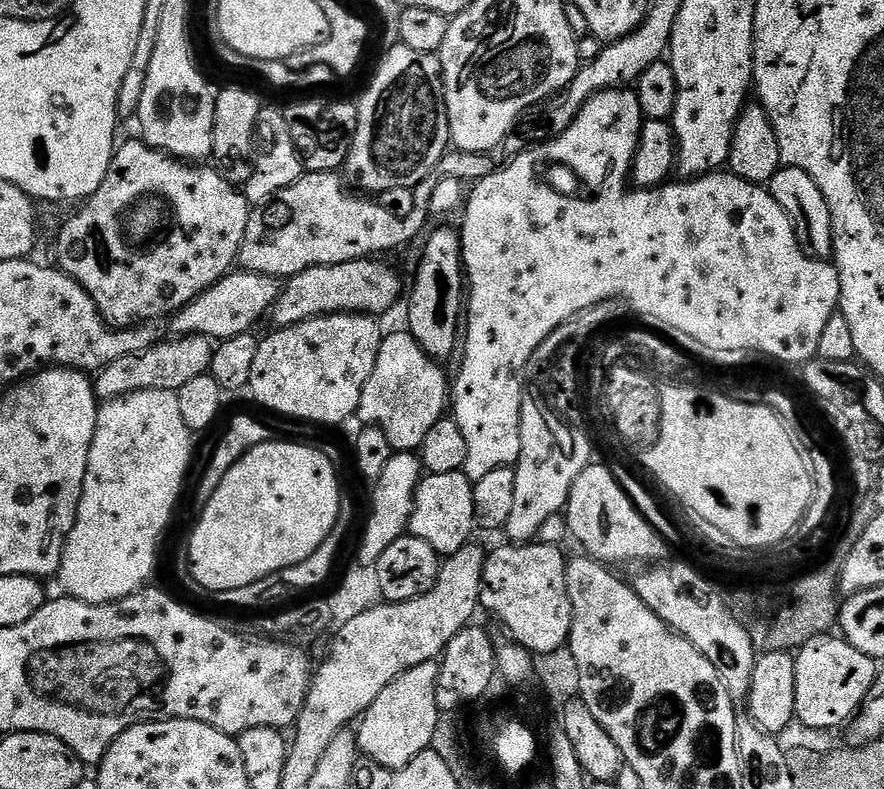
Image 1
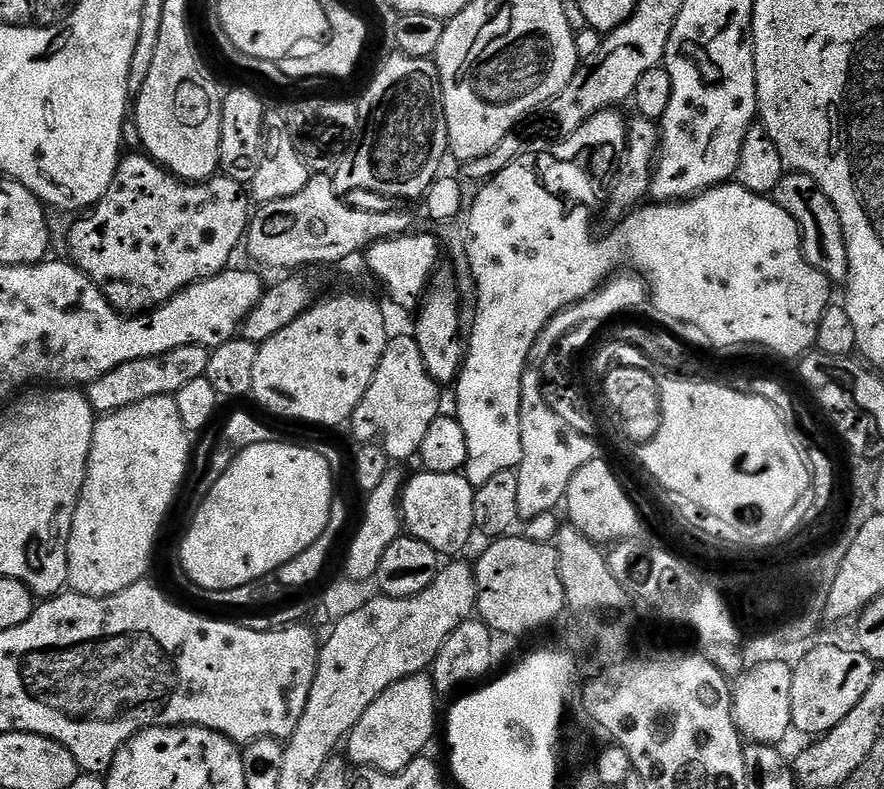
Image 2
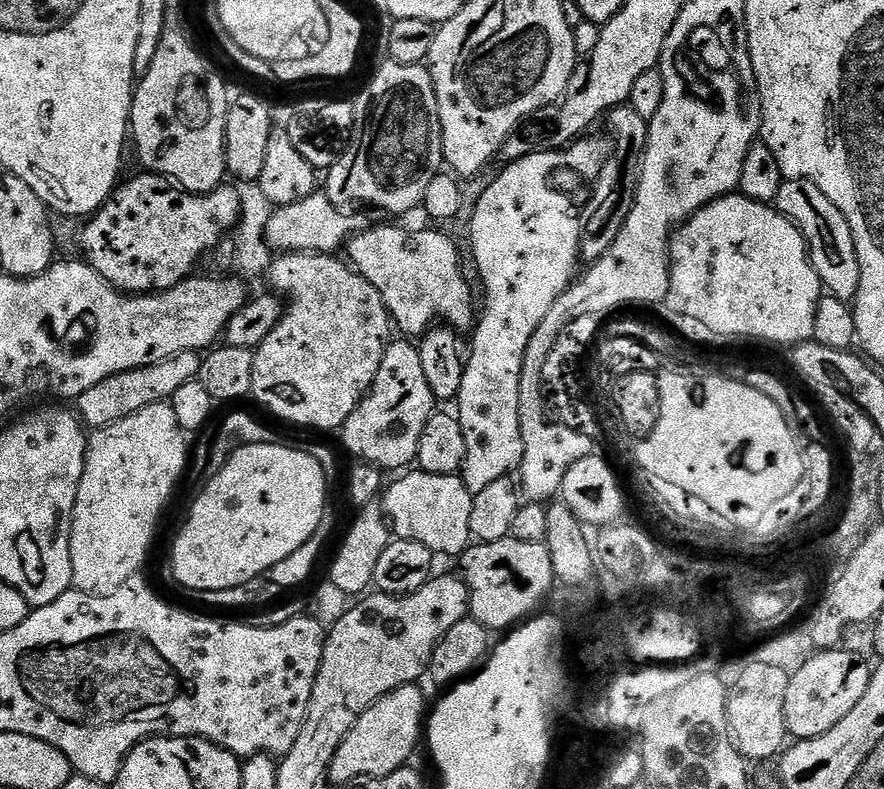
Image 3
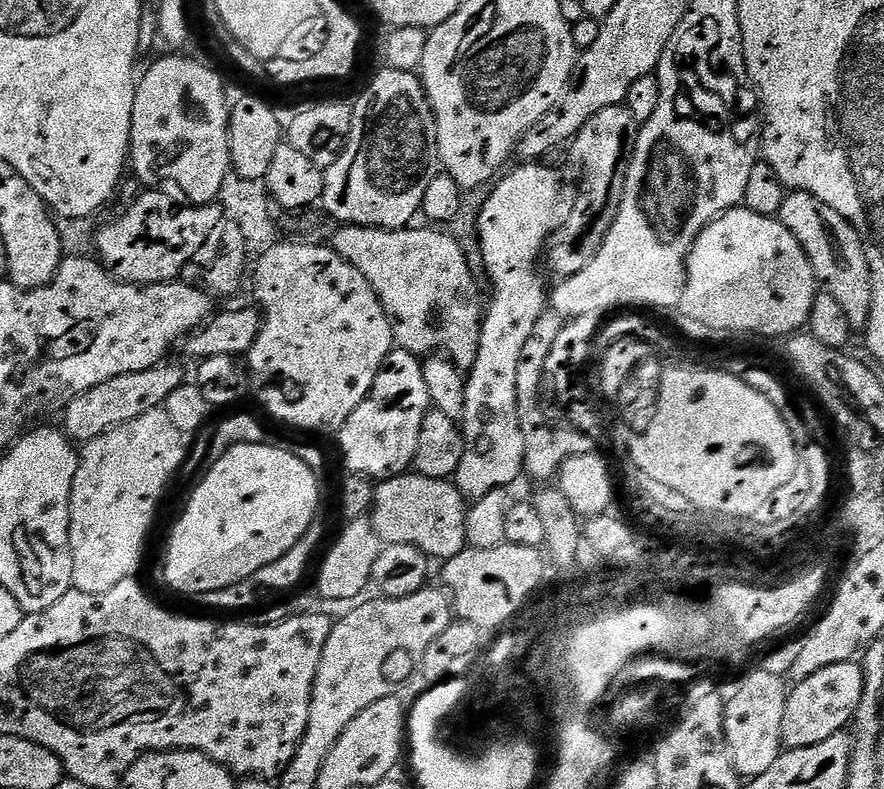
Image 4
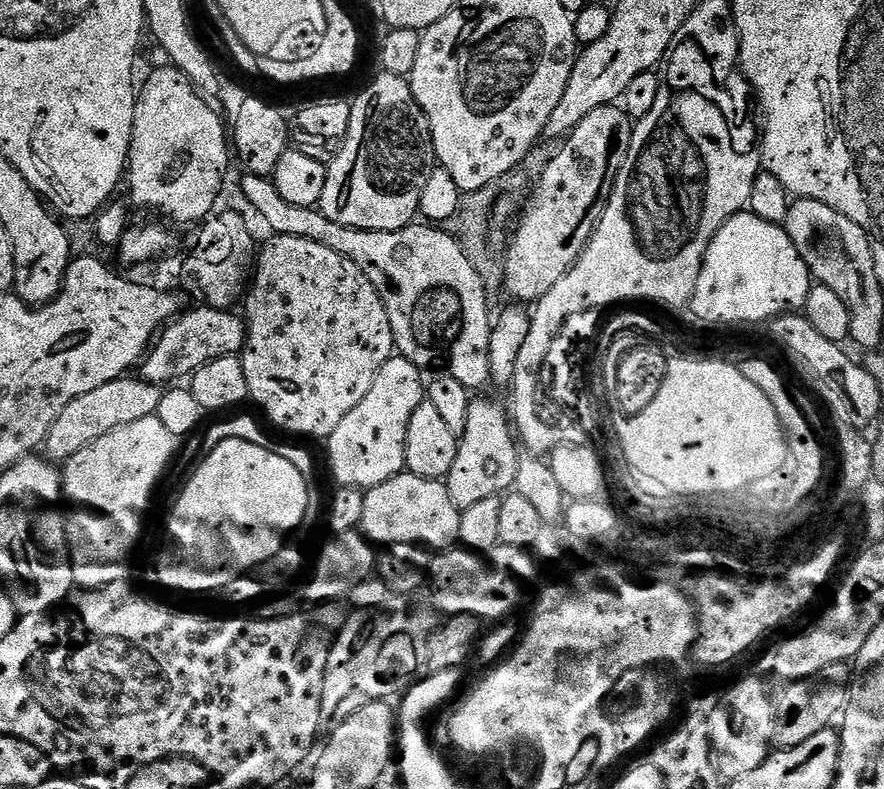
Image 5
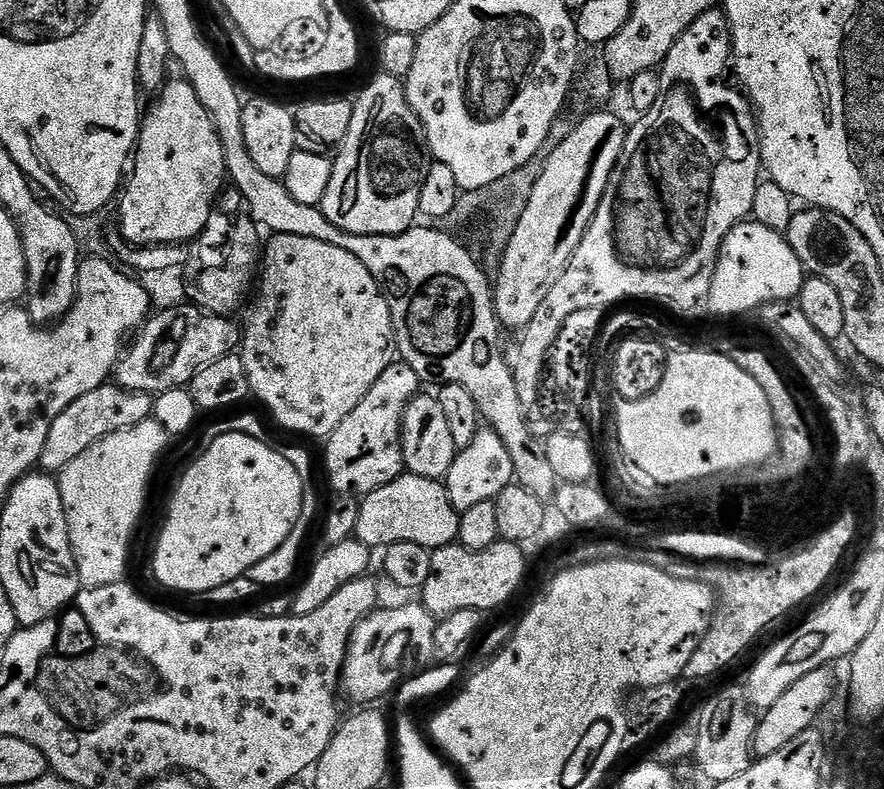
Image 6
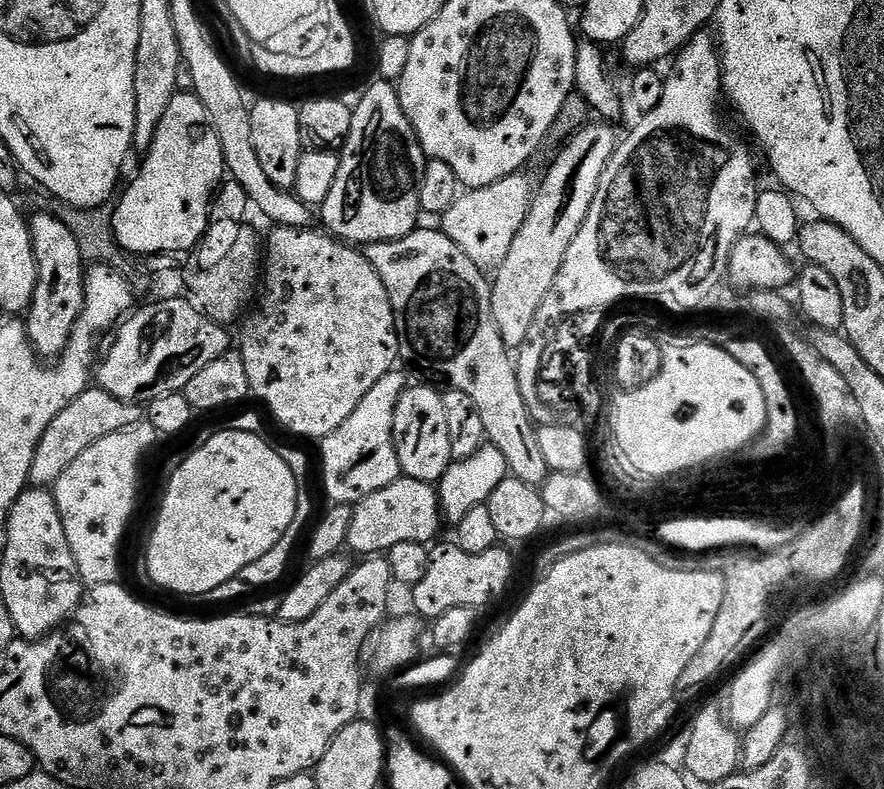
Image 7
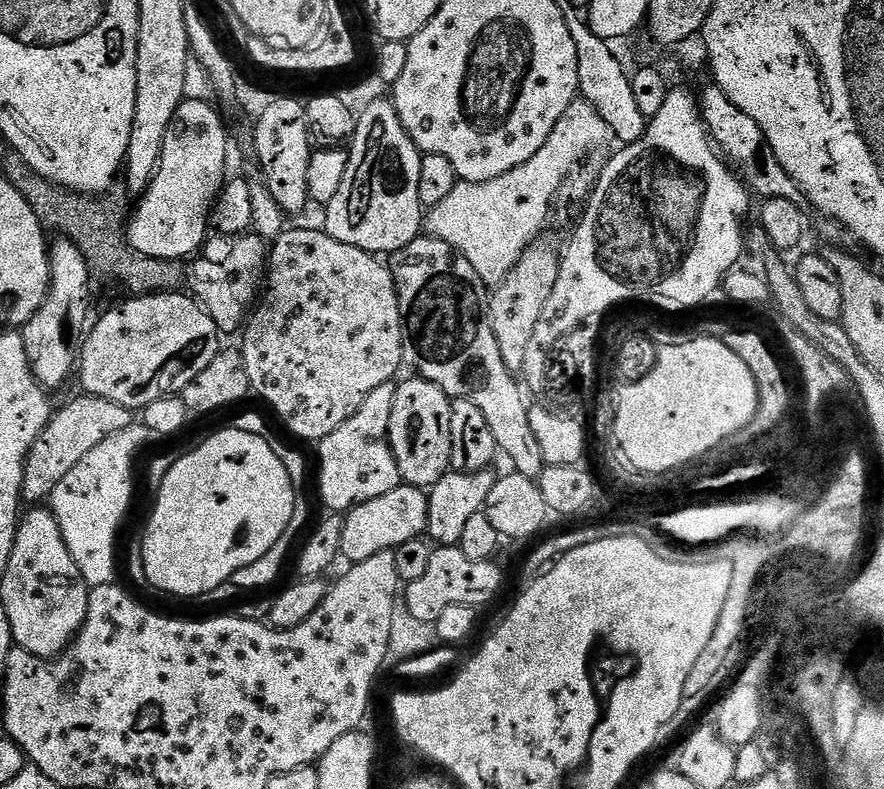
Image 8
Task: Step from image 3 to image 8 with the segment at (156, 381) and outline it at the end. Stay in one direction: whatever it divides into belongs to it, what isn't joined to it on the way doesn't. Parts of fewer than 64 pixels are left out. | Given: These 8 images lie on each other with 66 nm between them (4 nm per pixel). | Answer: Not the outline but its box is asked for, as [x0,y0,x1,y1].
[21,394,134,506]

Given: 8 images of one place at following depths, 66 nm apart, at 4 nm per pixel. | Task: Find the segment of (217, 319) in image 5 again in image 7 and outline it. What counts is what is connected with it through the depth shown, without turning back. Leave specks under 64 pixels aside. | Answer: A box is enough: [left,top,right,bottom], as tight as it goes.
[95,298,230,402]

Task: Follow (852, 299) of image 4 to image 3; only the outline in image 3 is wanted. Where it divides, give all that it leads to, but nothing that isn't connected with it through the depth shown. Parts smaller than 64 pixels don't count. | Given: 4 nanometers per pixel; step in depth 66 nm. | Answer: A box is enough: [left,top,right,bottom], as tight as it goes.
[774,179,860,301]

